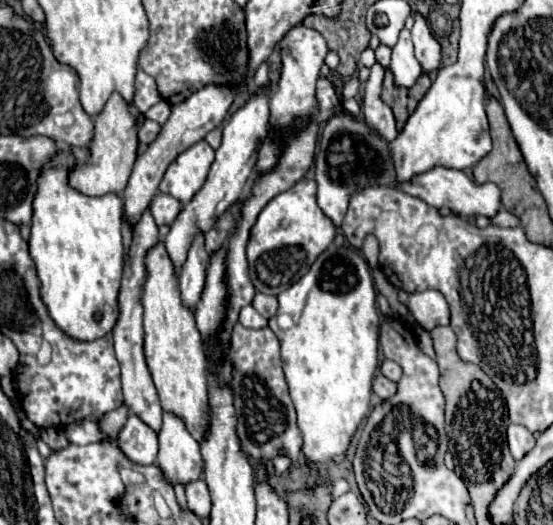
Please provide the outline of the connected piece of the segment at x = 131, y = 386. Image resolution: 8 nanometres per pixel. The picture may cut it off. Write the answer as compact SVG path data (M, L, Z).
M149 208L141 214L139 222L133 226L133 242L129 248L129 254L123 262L123 280L121 280L121 290L119 290L119 320L113 328L113 338L115 338L115 354L121 364L121 380L123 380L123 396L125 396L125 406L139 416L155 434L161 430L161 406L157 398L157 390L153 386L149 368L145 364L143 356L143 306L141 306L141 290L147 278L147 268L145 268L145 256L147 252L159 242L159 230L157 224L149 212Z

